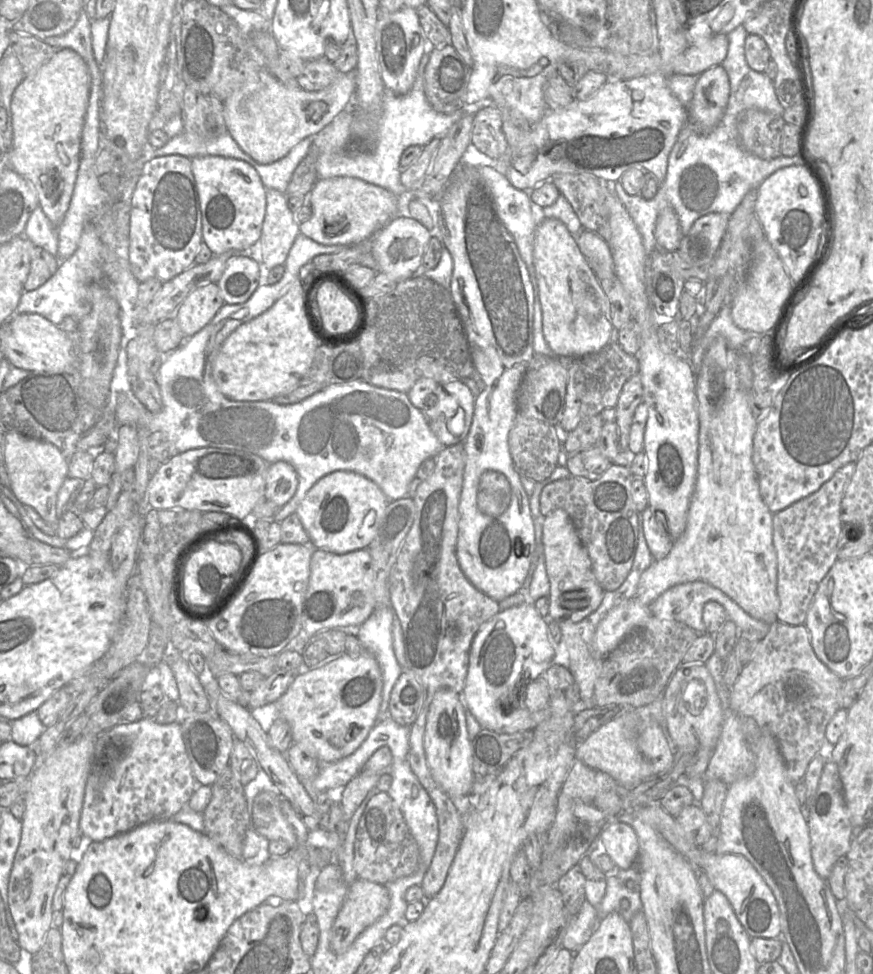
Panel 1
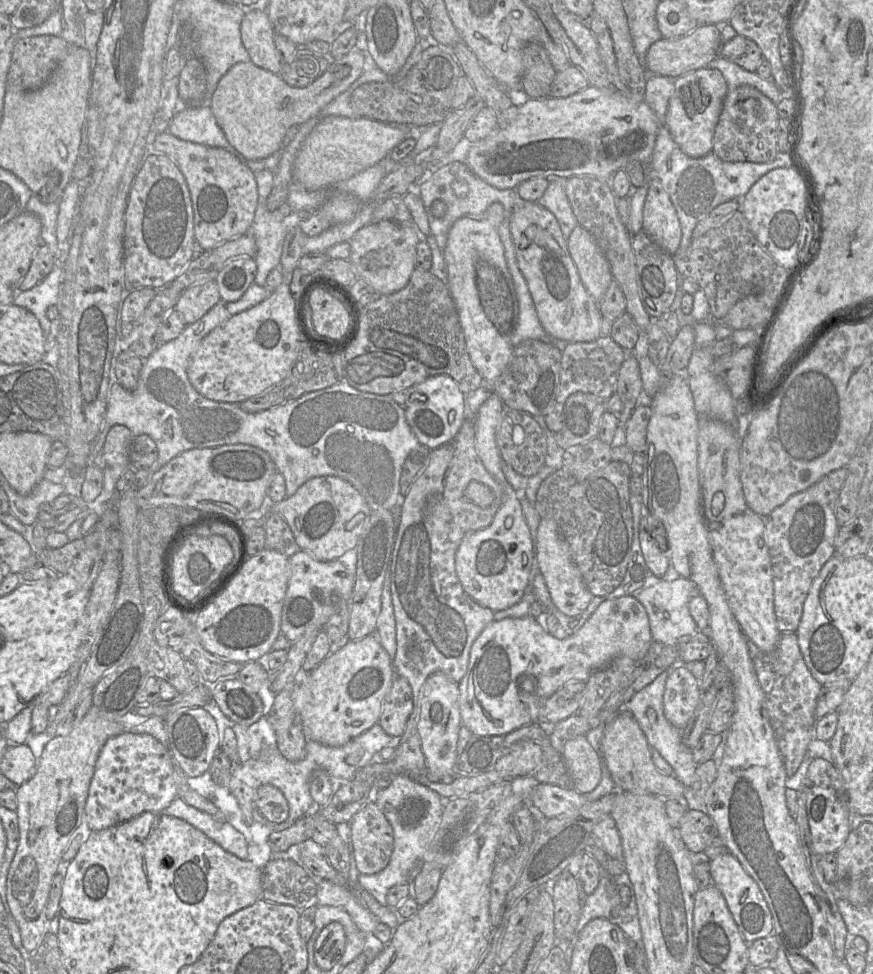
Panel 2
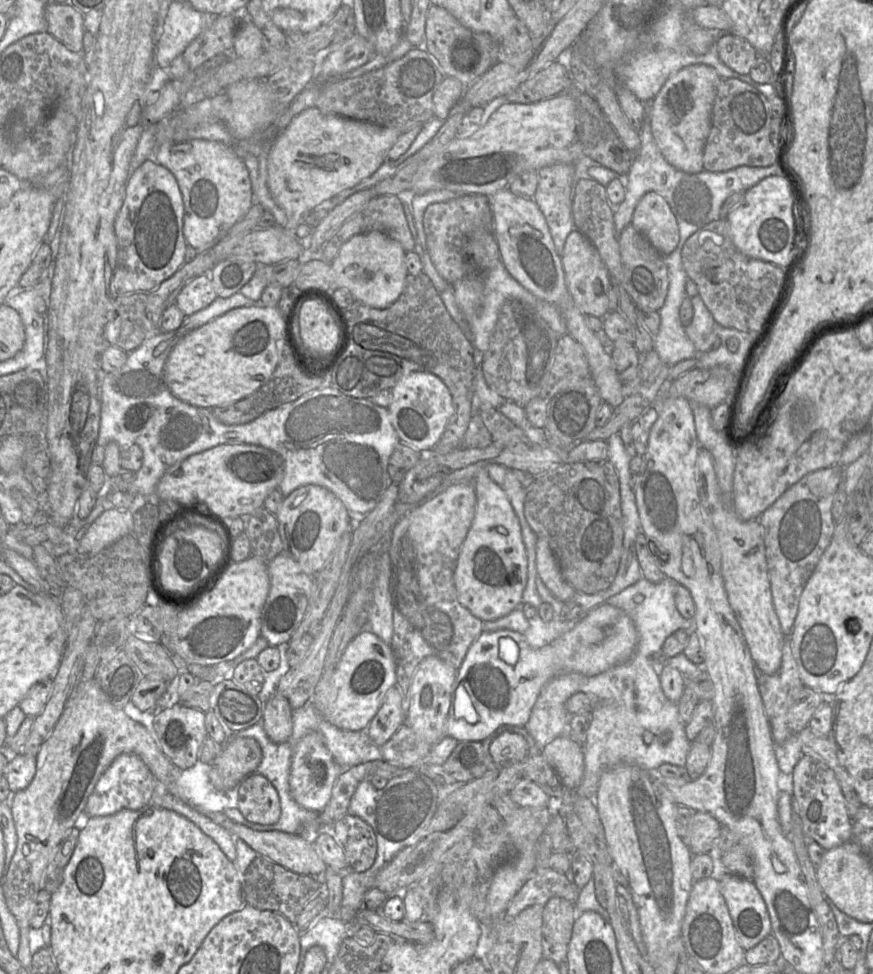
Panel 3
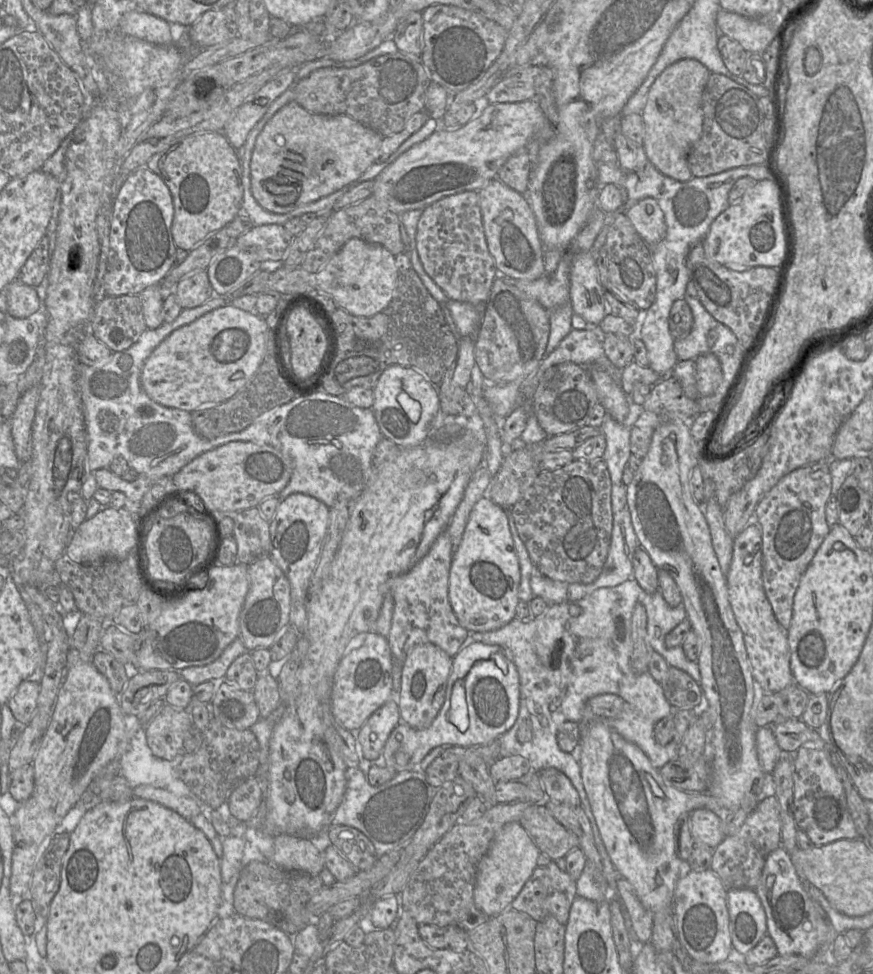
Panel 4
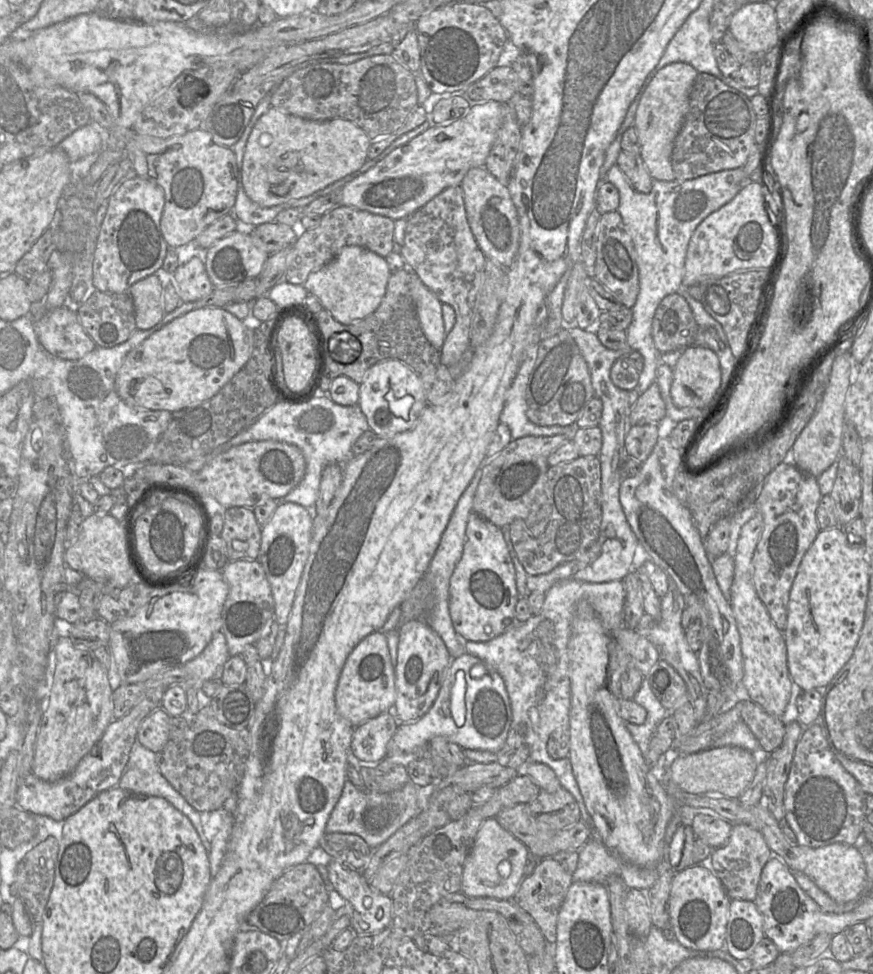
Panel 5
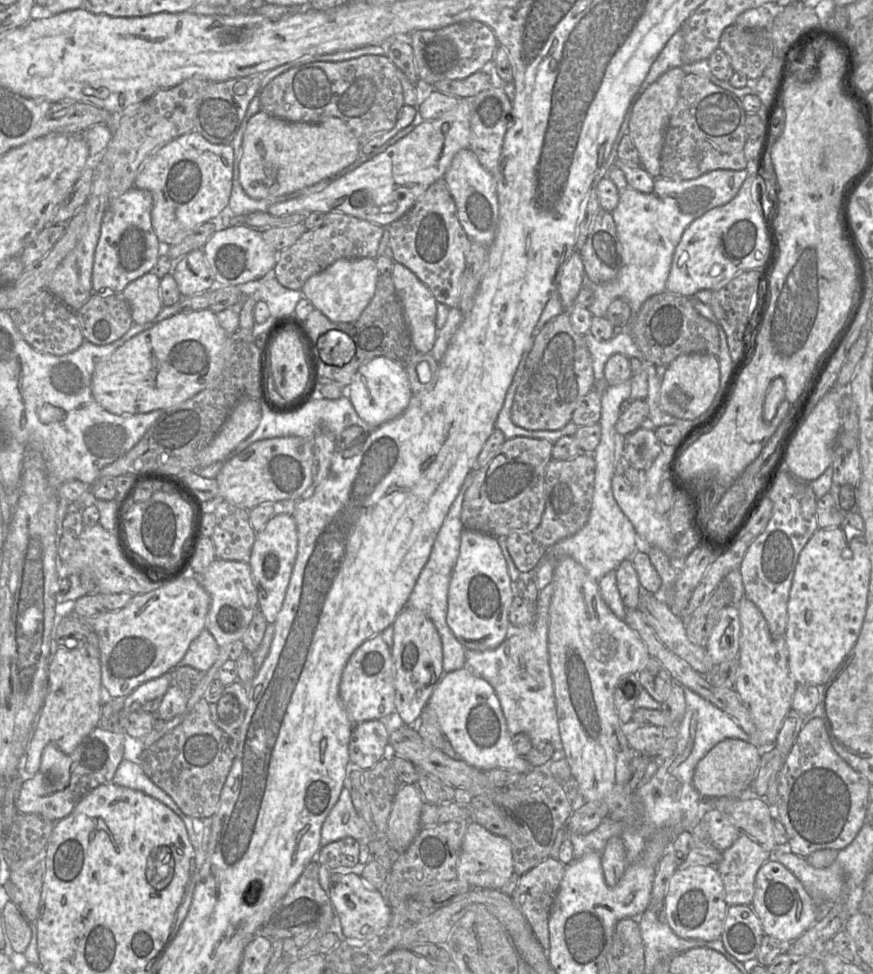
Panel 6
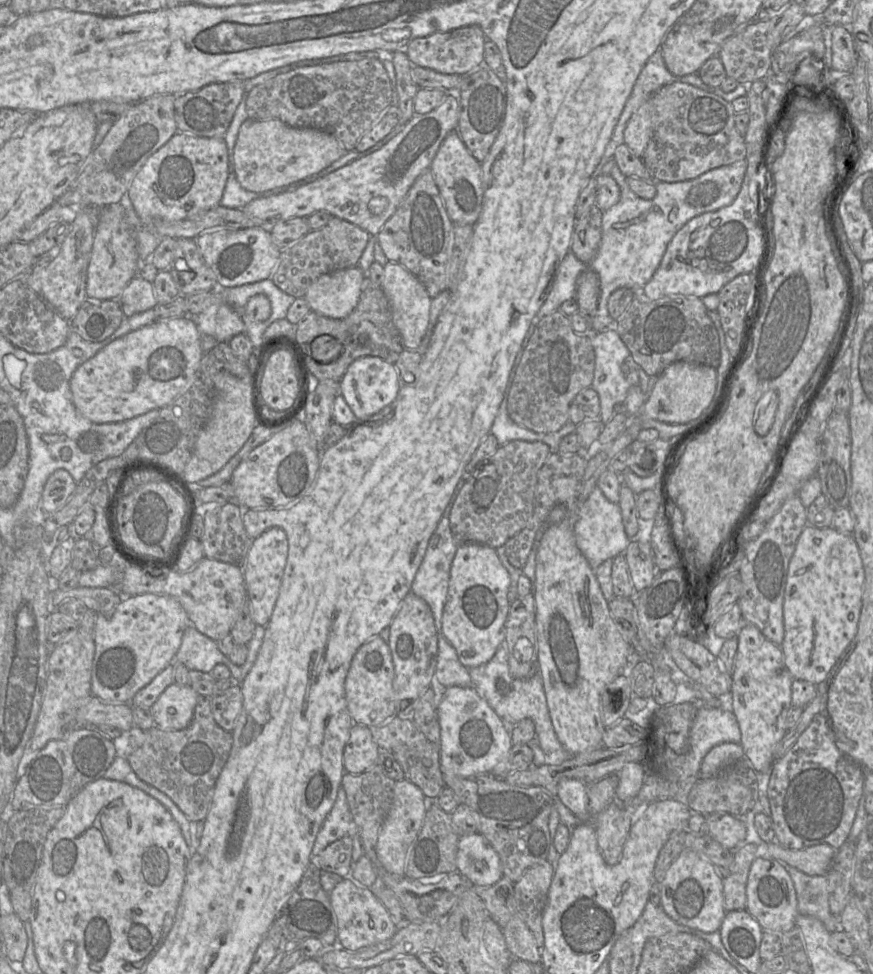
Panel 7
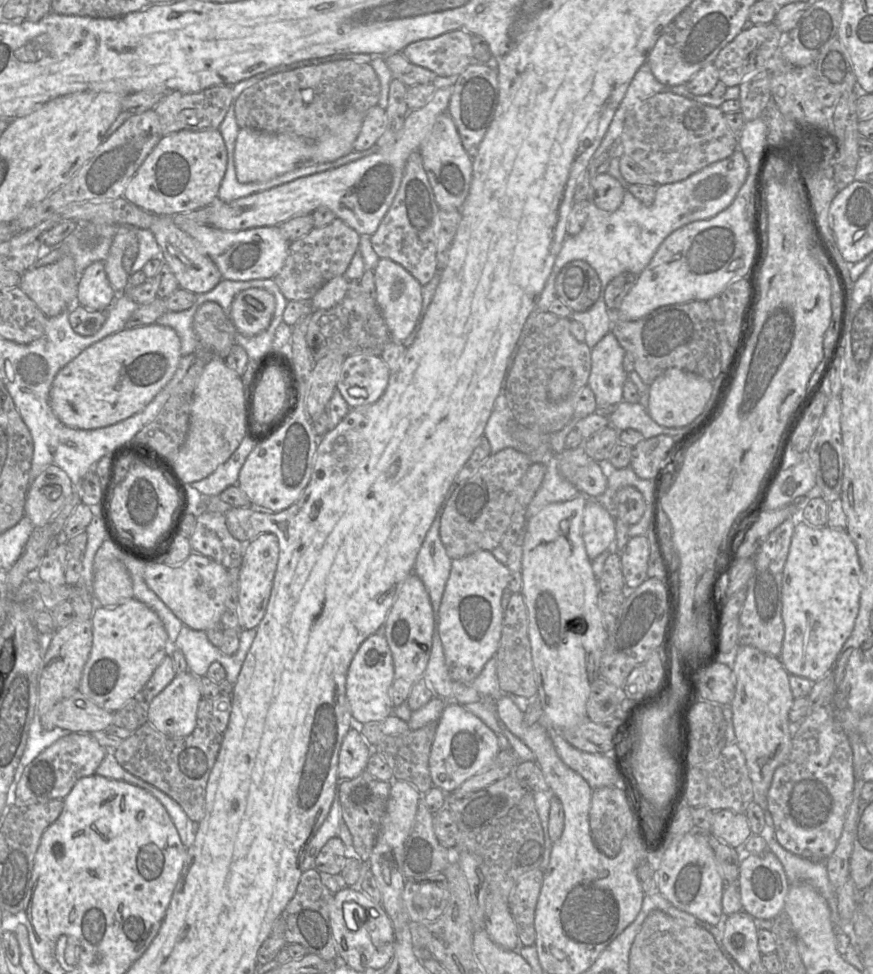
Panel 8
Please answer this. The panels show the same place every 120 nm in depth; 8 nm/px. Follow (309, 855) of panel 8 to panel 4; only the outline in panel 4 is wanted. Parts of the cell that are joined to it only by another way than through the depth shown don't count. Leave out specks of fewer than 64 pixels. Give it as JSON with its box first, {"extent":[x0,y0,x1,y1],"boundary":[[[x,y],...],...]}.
{"extent":[323,747,446,859],"boundary":[[[435,747],[423,758],[418,769],[399,772],[381,786],[371,786],[359,767],[348,768],[343,800],[330,825],[323,832],[335,826],[356,828],[370,839],[378,859],[394,849],[402,849],[423,823],[437,790],[428,783],[425,770],[445,749],[446,747]]]}

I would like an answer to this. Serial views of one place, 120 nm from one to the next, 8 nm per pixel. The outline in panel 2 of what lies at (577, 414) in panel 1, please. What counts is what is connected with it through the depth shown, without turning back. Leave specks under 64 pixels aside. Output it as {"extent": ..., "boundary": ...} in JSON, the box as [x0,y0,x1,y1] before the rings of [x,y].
{"extent":[544,336,628,432],"boundary":[[[600,336],[592,342],[569,342],[561,352],[560,389],[553,411],[544,416],[546,426],[559,432],[563,426],[563,406],[567,398],[576,392],[593,394],[603,402],[616,393],[620,367],[628,352],[609,336]]]}

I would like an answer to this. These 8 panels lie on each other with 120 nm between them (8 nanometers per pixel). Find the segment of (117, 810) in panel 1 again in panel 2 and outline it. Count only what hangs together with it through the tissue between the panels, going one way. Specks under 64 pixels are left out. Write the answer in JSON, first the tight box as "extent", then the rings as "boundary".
{"extent":[84,732,177,831],"boundary":[[[125,732],[108,739],[99,753],[84,819],[92,831],[101,831],[145,812],[162,812],[177,797],[174,757],[167,744],[148,734]]]}

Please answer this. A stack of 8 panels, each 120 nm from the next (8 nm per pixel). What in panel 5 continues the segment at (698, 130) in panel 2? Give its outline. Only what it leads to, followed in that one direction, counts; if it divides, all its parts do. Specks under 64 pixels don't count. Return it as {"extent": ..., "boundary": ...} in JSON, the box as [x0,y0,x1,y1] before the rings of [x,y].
{"extent":[633,62,698,180],"boundary":[[[675,62],[659,70],[647,85],[638,104],[633,127],[640,144],[640,156],[654,180],[676,180],[671,154],[689,106],[689,95],[698,71],[684,62]]]}

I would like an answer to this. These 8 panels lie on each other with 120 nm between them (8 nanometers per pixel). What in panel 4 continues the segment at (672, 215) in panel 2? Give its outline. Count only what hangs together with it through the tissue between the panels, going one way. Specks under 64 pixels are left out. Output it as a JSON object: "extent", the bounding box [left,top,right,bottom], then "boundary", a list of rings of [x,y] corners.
{"extent":[625,198,666,246],"boundary":[[[644,198],[625,212],[640,237],[654,246],[666,236],[664,213],[654,198]]]}

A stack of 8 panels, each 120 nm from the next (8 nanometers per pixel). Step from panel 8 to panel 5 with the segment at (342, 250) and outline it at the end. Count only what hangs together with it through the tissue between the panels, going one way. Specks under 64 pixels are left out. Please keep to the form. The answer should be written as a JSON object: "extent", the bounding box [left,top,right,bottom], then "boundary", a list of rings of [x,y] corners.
{"extent":[285,206,394,285],"boundary":[[[338,206],[322,216],[320,224],[299,234],[287,255],[285,281],[303,285],[313,271],[332,261],[343,247],[359,246],[385,258],[393,252],[394,220],[357,208]]]}

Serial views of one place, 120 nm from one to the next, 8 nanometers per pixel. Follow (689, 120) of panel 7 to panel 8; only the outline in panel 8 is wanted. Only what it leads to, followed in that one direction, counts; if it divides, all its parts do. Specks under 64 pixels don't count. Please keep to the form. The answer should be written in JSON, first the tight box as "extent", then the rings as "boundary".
{"extent":[620,92,738,185],"boundary":[[[672,92],[657,93],[628,109],[624,120],[623,130],[620,135],[621,153],[631,157],[631,159],[642,167],[643,170],[659,185],[685,180],[710,164],[728,158],[736,149],[738,149],[738,137],[728,127],[724,115],[725,113],[719,107],[703,104]]]}

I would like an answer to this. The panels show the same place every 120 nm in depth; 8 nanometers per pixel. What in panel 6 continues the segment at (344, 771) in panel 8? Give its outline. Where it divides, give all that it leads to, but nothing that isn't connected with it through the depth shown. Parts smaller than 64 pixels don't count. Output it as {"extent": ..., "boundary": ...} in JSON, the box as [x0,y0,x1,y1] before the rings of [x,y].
{"extent":[349,720,390,769],"boundary":[[[369,720],[354,724],[349,741],[349,761],[361,769],[372,768],[390,753],[385,721]]]}

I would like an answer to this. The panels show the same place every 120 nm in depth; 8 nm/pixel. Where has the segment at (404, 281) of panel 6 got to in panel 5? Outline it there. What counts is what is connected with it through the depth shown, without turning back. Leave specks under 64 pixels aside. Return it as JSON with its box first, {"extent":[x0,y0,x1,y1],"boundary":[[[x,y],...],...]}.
{"extent":[406,265,446,350],"boundary":[[[406,265],[409,273],[409,289],[414,300],[421,329],[429,343],[441,350],[446,333],[442,317],[442,303],[421,281],[419,276]]]}

